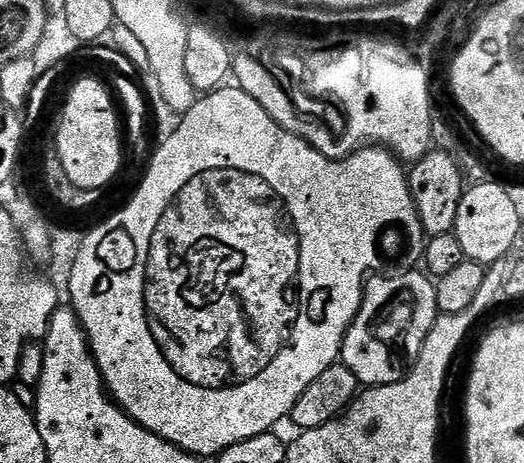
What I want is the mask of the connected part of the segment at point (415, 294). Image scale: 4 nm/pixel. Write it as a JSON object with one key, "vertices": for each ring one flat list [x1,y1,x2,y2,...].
{"vertices":[[411,268,405,272,382,272,367,281,362,307,346,327,341,365,347,366,363,387,396,384,410,373,428,332,440,313,435,283,425,273]]}

